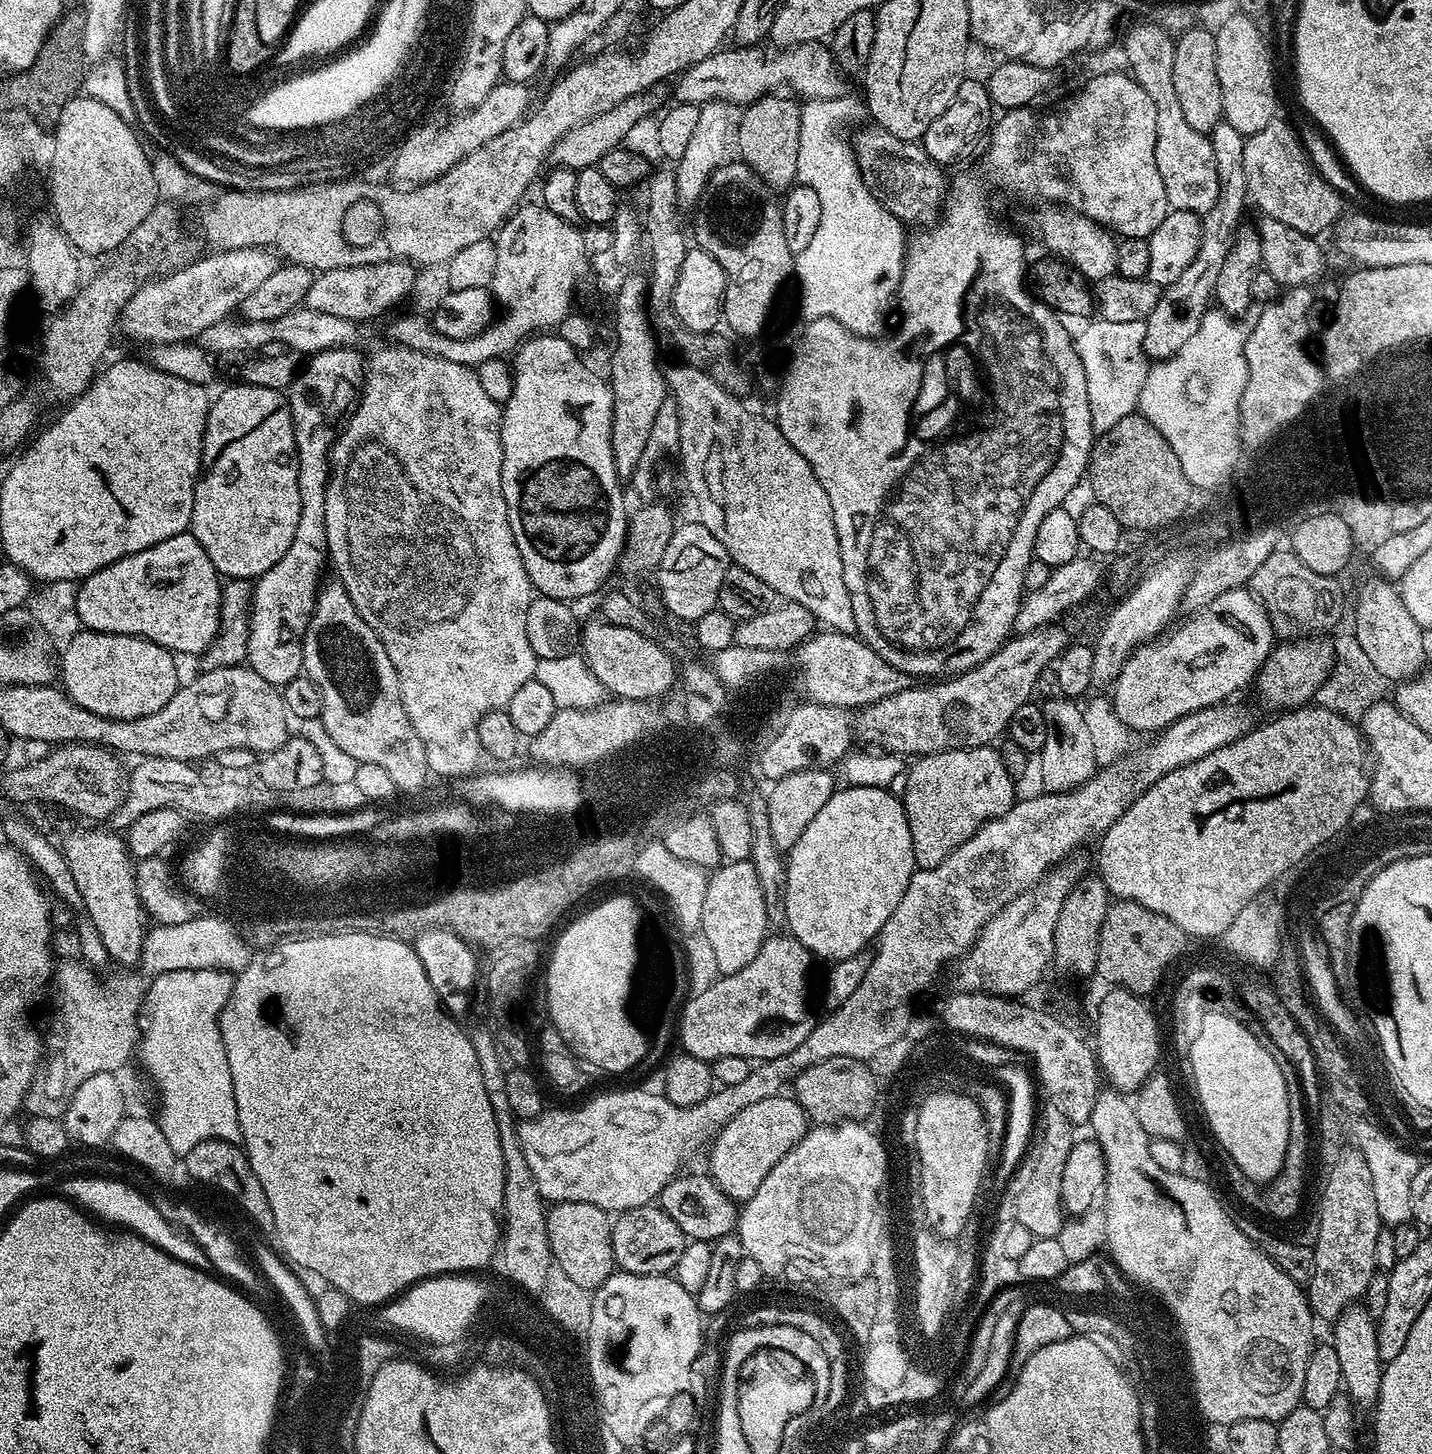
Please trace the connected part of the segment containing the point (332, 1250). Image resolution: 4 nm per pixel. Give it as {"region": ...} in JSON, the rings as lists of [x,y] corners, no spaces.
{"region":[[[366,933],[288,940],[253,955],[235,977],[230,998],[220,1011],[220,1033],[234,1082],[240,1140],[254,1174],[258,1174],[258,1182],[262,1182],[262,1190],[266,1190],[266,1198],[270,1198],[274,1236],[284,1247],[283,1255],[297,1269],[305,1268],[321,1276],[324,1282],[348,1296],[353,1305],[380,1304],[429,1278],[471,1273],[471,1268],[484,1268],[491,1260],[493,1263],[497,1255],[504,1207],[500,1135],[486,1086],[482,1086],[482,1070],[478,1066],[478,1054],[474,1054],[471,1035],[451,1019],[455,1020],[436,997],[415,947],[394,938]]]}

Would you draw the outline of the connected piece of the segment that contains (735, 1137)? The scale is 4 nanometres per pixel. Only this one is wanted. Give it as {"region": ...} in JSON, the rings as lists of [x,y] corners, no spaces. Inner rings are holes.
{"region":[[[788,1094],[762,1098],[754,1106],[746,1106],[734,1119],[715,1133],[708,1168],[718,1187],[731,1200],[746,1202],[754,1198],[762,1178],[774,1170],[776,1163],[786,1155],[809,1131],[810,1121],[795,1098]]]}

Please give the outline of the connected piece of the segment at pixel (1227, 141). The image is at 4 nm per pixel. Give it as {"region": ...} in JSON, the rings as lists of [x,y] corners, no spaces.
{"region":[[[1221,122],[1214,126],[1212,132],[1207,133],[1207,138],[1210,150],[1214,150],[1214,166],[1216,176],[1220,180],[1220,190],[1215,206],[1203,213],[1200,249],[1194,262],[1190,262],[1190,266],[1182,270],[1182,274],[1173,284],[1167,285],[1161,291],[1160,301],[1154,306],[1154,310],[1150,310],[1148,319],[1144,321],[1146,326],[1144,355],[1152,362],[1163,362],[1175,356],[1200,329],[1200,323],[1213,303],[1218,274],[1222,274],[1222,264],[1226,262],[1226,254],[1232,248],[1232,238],[1240,224],[1238,218],[1244,212],[1244,200],[1246,204],[1248,196],[1246,170],[1242,166],[1246,137],[1238,130],[1234,130],[1234,126]]]}

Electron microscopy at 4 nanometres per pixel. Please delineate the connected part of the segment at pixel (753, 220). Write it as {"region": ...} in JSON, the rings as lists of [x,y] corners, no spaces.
{"region":[[[738,160],[731,162],[722,164],[711,174],[694,210],[692,236],[696,240],[700,236],[700,228],[704,228],[708,236],[716,236],[716,240],[720,240],[720,244],[728,244],[728,248],[748,248],[748,240],[760,232],[764,216],[768,216],[768,208],[775,208],[779,201],[751,167]]]}

